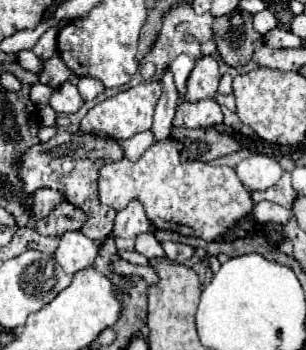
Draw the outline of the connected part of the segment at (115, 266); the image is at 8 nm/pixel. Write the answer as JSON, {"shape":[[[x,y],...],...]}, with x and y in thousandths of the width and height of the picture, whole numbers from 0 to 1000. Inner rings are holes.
{"shape":[[[366,743],[359,749],[359,771],[386,789],[464,789],[484,806],[516,806],[516,789],[503,771],[490,771],[484,760],[451,760],[451,754],[425,754],[412,743]]]}

